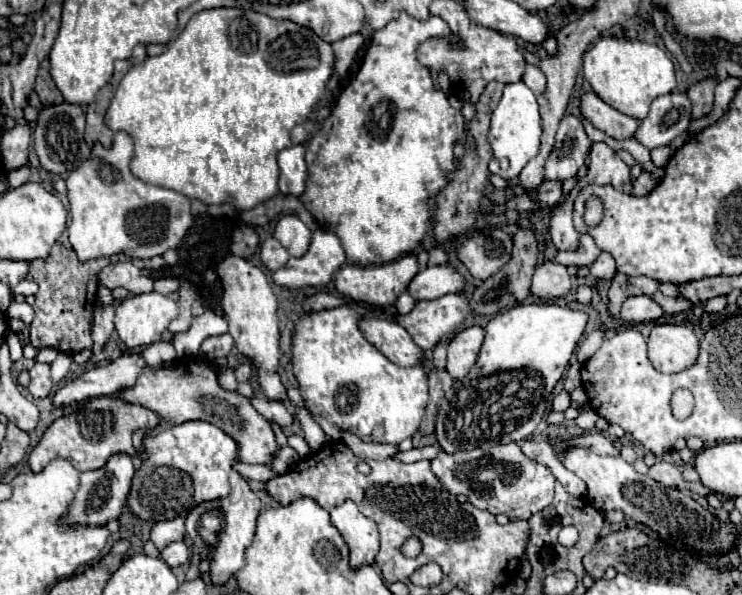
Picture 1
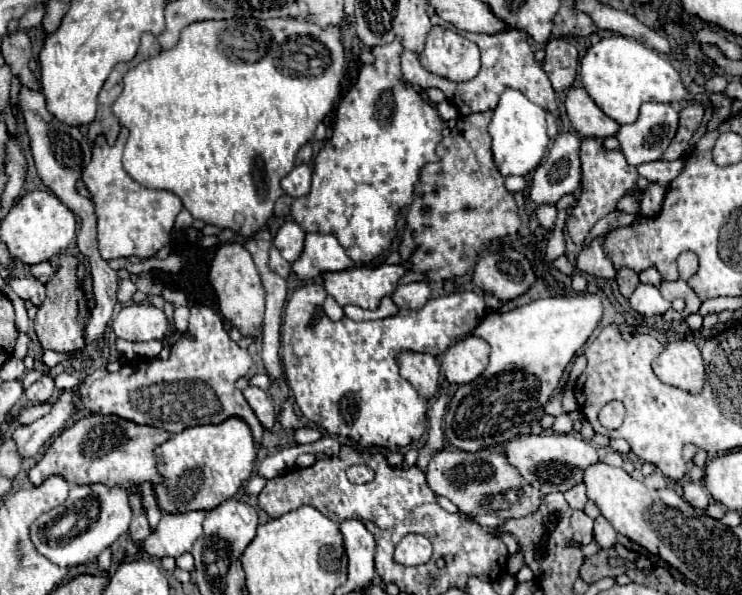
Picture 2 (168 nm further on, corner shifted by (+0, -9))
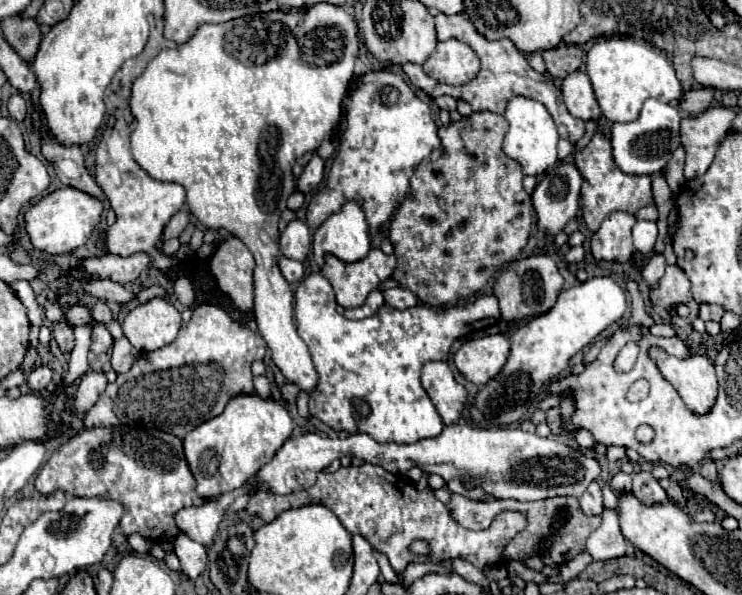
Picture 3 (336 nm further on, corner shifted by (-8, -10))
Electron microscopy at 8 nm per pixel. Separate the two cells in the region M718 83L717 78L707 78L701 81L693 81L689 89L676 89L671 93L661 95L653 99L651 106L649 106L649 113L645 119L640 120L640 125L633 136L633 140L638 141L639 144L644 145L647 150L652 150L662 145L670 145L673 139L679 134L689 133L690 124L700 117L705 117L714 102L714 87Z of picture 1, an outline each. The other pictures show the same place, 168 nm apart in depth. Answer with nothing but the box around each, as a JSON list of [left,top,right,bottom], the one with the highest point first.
[[684,78,718,120],[633,89,691,150]]

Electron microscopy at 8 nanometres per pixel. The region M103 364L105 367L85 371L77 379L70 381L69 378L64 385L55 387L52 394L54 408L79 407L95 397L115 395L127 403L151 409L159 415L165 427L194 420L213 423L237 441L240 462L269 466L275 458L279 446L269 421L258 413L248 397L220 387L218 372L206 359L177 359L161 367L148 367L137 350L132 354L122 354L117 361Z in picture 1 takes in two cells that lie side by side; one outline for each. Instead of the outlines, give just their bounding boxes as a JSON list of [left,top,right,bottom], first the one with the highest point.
[[52,350,147,408],[116,357,279,465]]

